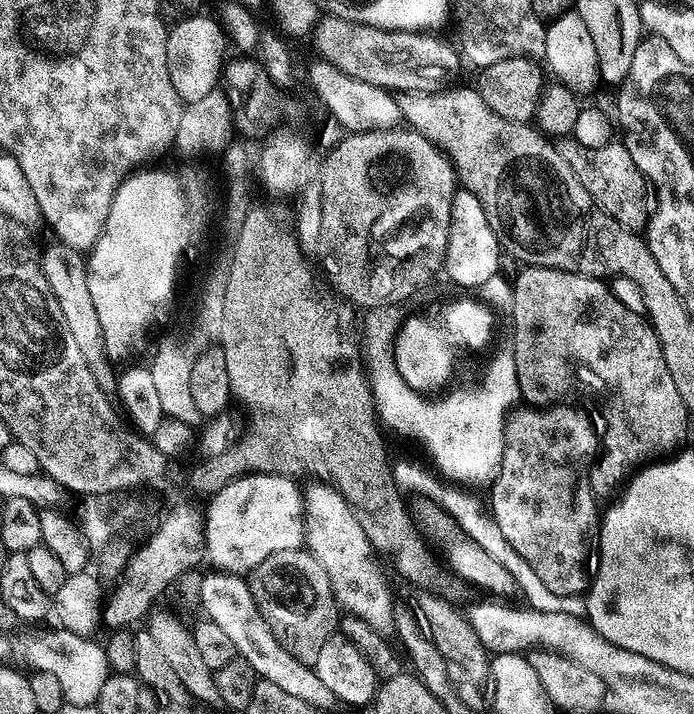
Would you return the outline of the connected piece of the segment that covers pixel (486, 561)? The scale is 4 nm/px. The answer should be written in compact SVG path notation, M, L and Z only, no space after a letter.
M419 499L416 508L414 506L414 516L417 525L425 537L446 556L445 561L449 569L463 581L470 581L494 594L498 598L510 598L506 596L517 595L519 588L516 579L500 562L493 557L482 546L473 540L459 523L447 513L440 505L427 499Z

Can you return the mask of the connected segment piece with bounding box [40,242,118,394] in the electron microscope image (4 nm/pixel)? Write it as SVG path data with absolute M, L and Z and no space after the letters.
M52 242L40 253L42 274L46 274L46 282L50 282L50 290L54 290L54 298L58 298L58 307L62 309L62 318L66 318L66 326L70 326L70 335L86 358L86 366L90 366L90 374L94 374L94 382L105 392L112 394L118 388L118 372L112 369L108 361L108 352L102 322L98 322L98 310L94 310L94 297L90 295L90 282L88 281L88 266L85 257L76 248L68 244Z

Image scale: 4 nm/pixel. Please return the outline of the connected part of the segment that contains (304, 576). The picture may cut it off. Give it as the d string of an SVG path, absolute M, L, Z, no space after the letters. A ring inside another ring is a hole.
M304 546L278 550L251 571L247 582L252 588L254 602L268 619L278 642L282 642L298 662L315 665L322 646L337 635L342 619L342 609L336 603L336 595L322 562L318 562L316 555Z

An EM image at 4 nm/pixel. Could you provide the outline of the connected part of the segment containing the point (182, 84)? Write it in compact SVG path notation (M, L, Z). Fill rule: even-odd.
M193 14L175 21L168 29L168 45L166 46L166 66L170 70L170 82L174 82L174 90L178 90L185 105L198 102L202 94L217 91L221 74L226 68L224 60L224 44L226 37L219 19L212 20L205 14Z

